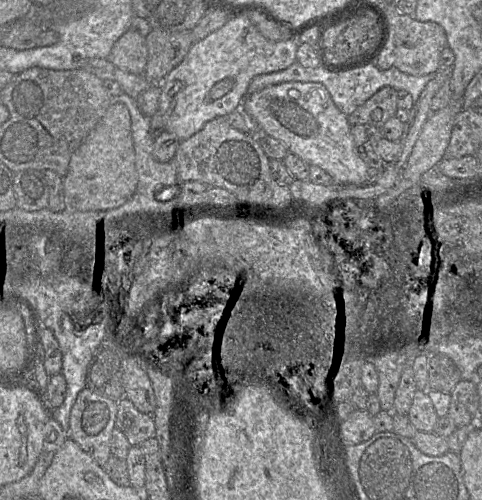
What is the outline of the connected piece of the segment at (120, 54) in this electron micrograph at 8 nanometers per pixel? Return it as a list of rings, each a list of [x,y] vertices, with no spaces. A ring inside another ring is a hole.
[[[129,29],[116,41],[108,60],[125,72],[143,75],[148,62],[146,37]]]

